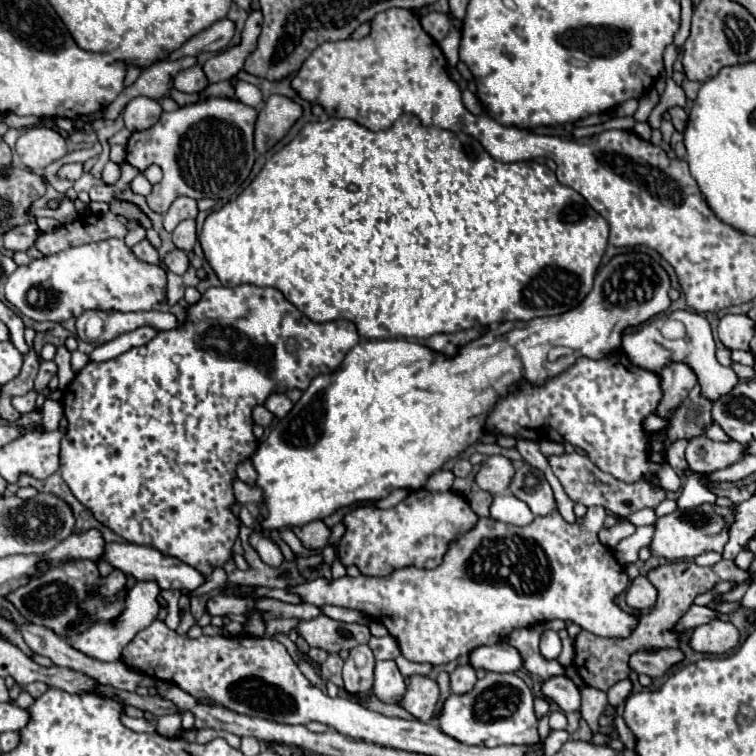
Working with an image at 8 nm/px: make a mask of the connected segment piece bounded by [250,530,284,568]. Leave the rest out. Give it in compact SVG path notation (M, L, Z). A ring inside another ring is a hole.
M258 530L252 532L250 542L252 542L252 546L256 548L256 552L260 554L260 558L262 558L268 566L272 566L272 568L280 568L280 564L282 564L284 558L282 558L280 548L278 548L274 542L266 540Z

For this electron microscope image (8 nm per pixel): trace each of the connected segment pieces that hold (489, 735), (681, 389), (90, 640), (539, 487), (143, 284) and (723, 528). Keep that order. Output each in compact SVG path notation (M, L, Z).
M486 672L468 694L450 694L438 718L438 728L464 744L488 748L502 744L536 744L540 740L534 698L518 674Z
M670 364L660 372L662 380L662 404L656 408L656 416L672 418L682 400L696 384L694 372L684 364Z
M136 582L128 592L126 592L126 600L124 600L124 608L122 612L114 618L114 620L108 620L108 622L96 622L92 624L88 630L76 634L76 636L70 636L66 638L66 642L70 646L74 646L76 650L96 658L96 660L106 660L106 662L116 662L118 660L118 652L130 644L130 640L142 630L142 628L148 628L156 616L158 616L158 610L160 610L160 604L158 604L158 596L160 596L160 588L158 584L154 582Z
M526 462L516 468L516 474L508 490L514 496L518 496L518 500L526 502L534 516L548 516L556 508L552 488L546 482L544 474Z
M124 240L82 244L18 266L6 282L6 300L36 322L62 324L86 310L150 312L166 298L166 270L138 260Z
M702 504L690 510L676 510L656 520L656 532L650 542L650 550L654 556L664 556L668 560L690 560L706 552L722 554L728 542L728 530L734 520L734 510L722 508L718 504Z

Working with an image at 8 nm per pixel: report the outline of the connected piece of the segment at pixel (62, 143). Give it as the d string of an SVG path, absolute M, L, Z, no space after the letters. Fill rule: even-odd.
M36 126L36 128L28 128L18 138L16 152L26 168L40 170L52 164L54 160L60 160L68 152L68 148L66 148L66 140L58 132Z

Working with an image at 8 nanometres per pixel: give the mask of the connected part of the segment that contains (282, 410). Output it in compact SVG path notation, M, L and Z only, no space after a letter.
M272 394L268 400L266 400L266 404L264 404L276 418L282 418L282 416L286 416L288 412L290 412L290 408L294 406L294 402L286 396L286 394Z

